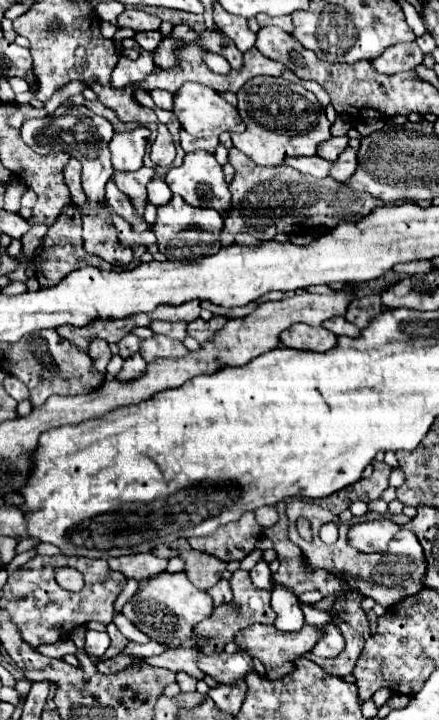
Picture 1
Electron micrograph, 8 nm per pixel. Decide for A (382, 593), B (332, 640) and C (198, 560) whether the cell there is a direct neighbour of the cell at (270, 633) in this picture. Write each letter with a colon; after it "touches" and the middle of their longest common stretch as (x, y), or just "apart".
A: apart
B: touches (319, 639)
C: apart

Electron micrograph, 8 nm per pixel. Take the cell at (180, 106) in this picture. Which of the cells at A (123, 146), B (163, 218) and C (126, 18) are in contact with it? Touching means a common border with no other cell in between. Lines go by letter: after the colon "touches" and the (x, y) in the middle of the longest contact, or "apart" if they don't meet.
A: apart
B: apart
C: apart

